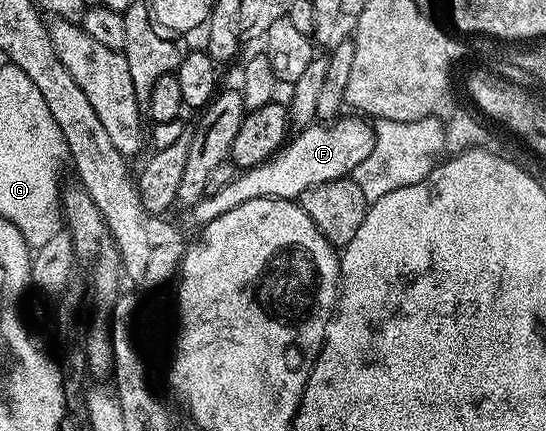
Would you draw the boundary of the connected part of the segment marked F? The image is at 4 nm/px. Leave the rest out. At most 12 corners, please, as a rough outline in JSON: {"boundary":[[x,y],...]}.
{"boundary":[[354,114],[301,129],[192,209],[204,226],[265,196],[349,177],[364,162]]}

